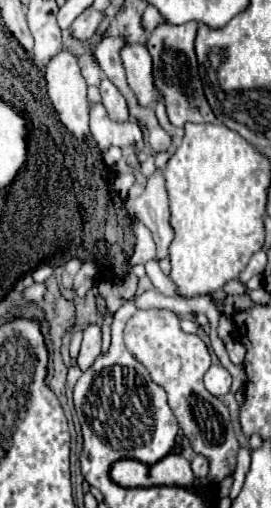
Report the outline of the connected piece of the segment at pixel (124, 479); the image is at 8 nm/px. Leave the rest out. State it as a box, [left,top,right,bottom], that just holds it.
[111,455,193,487]

